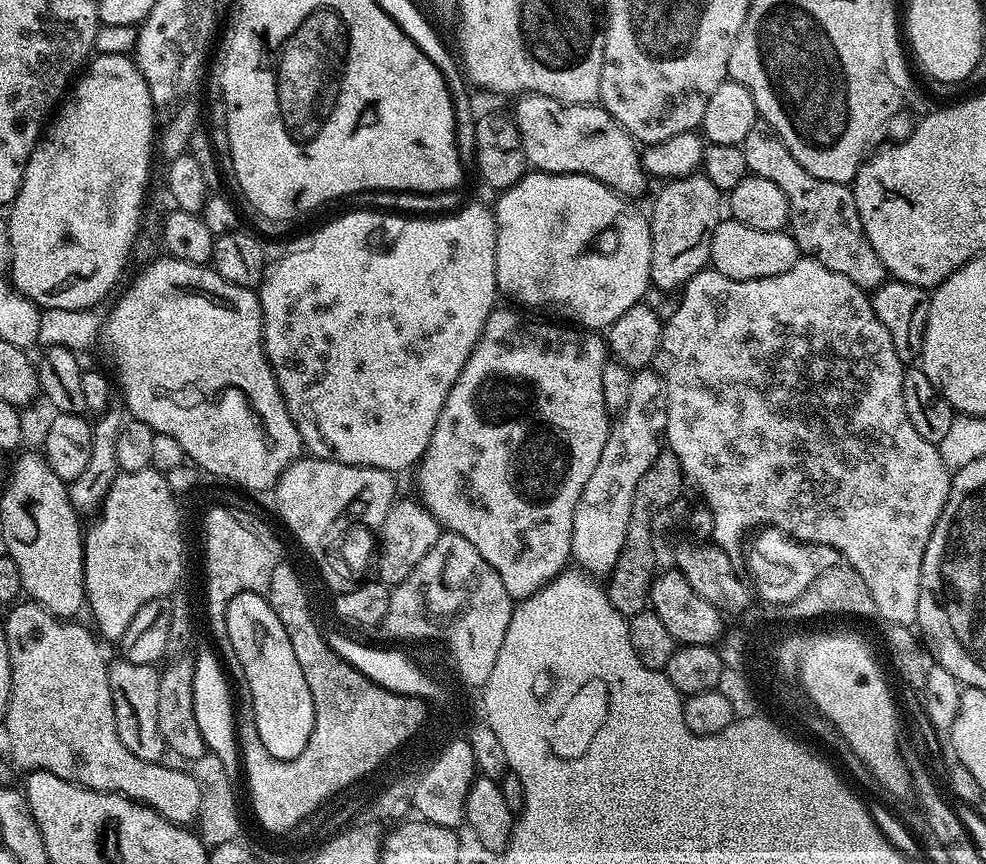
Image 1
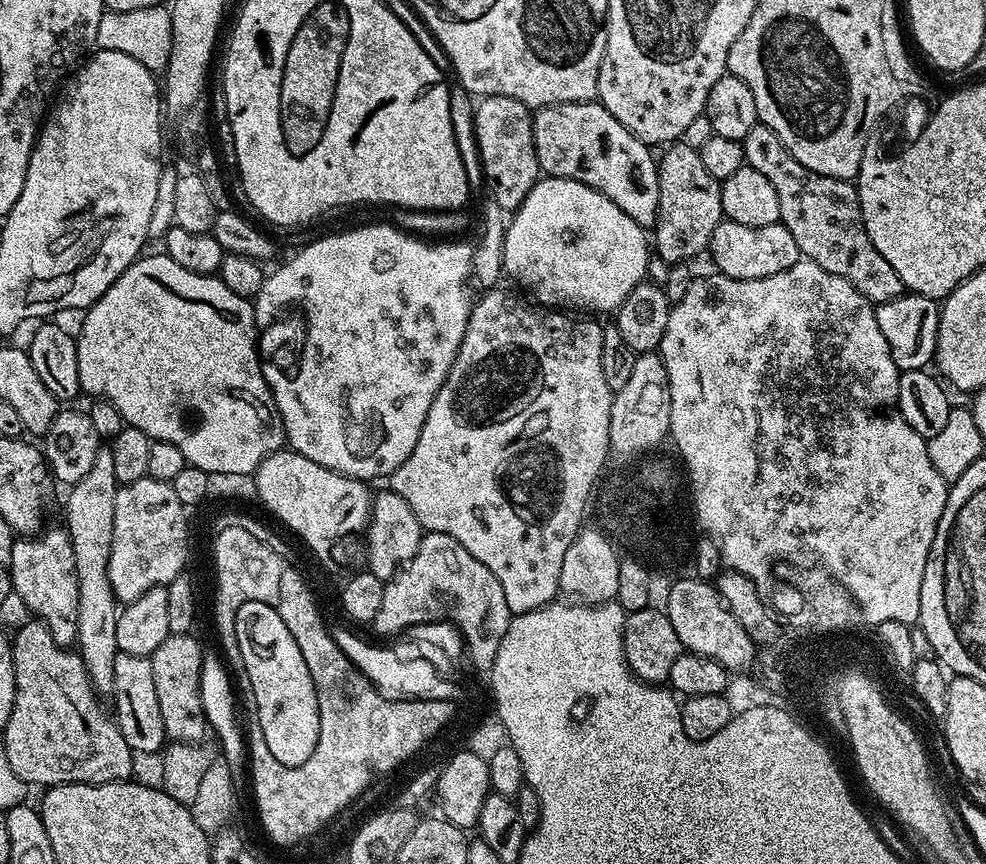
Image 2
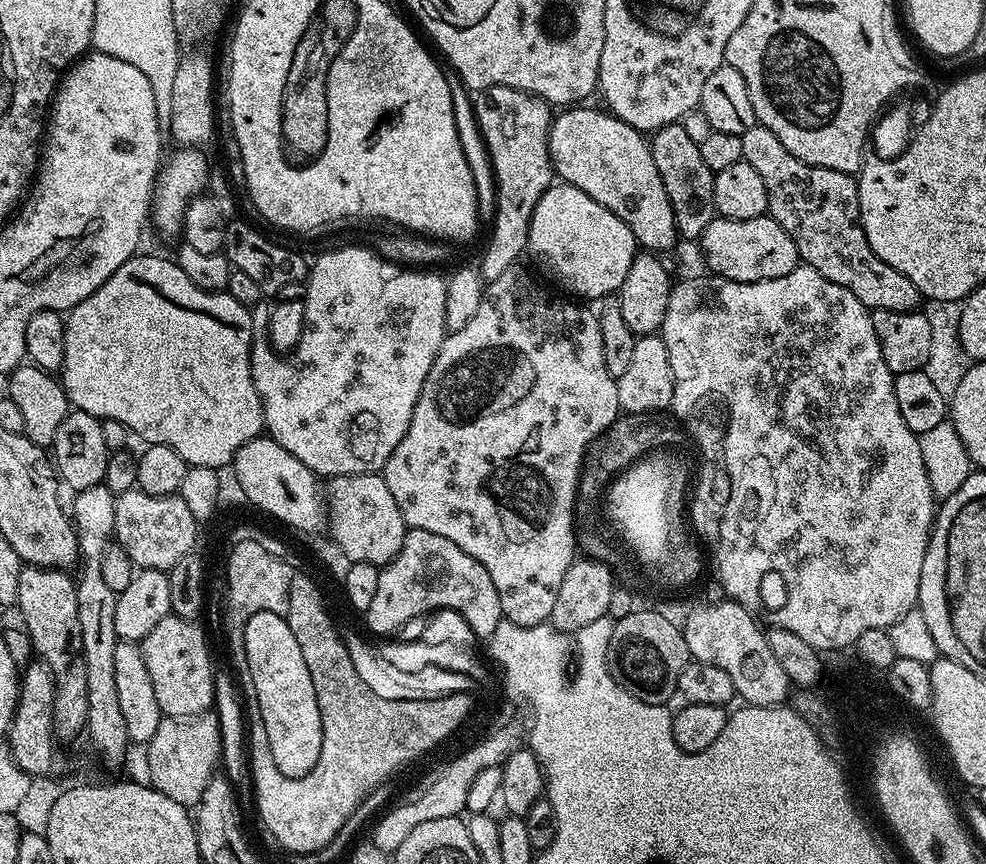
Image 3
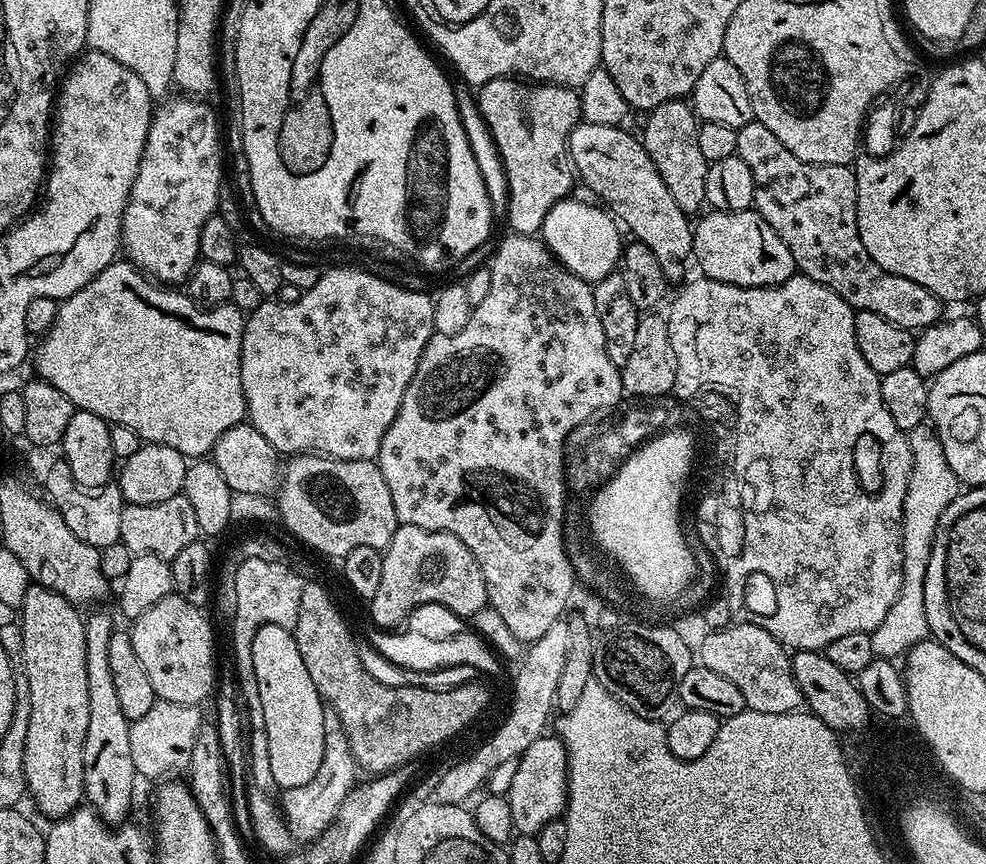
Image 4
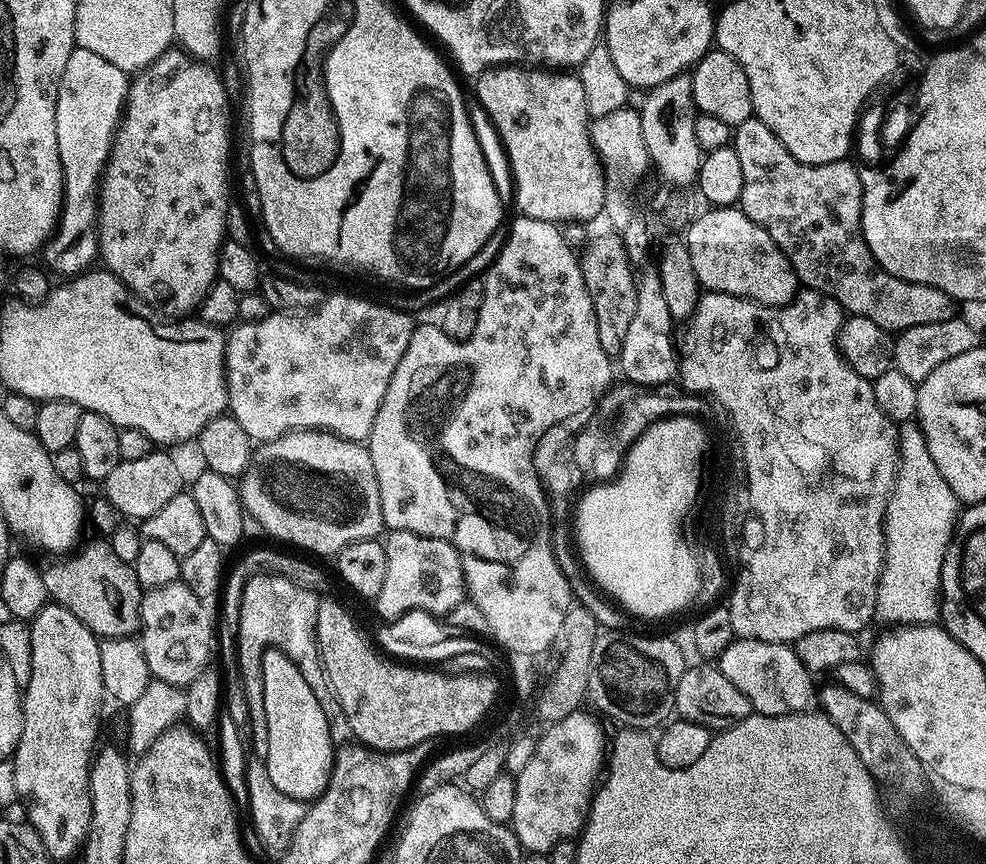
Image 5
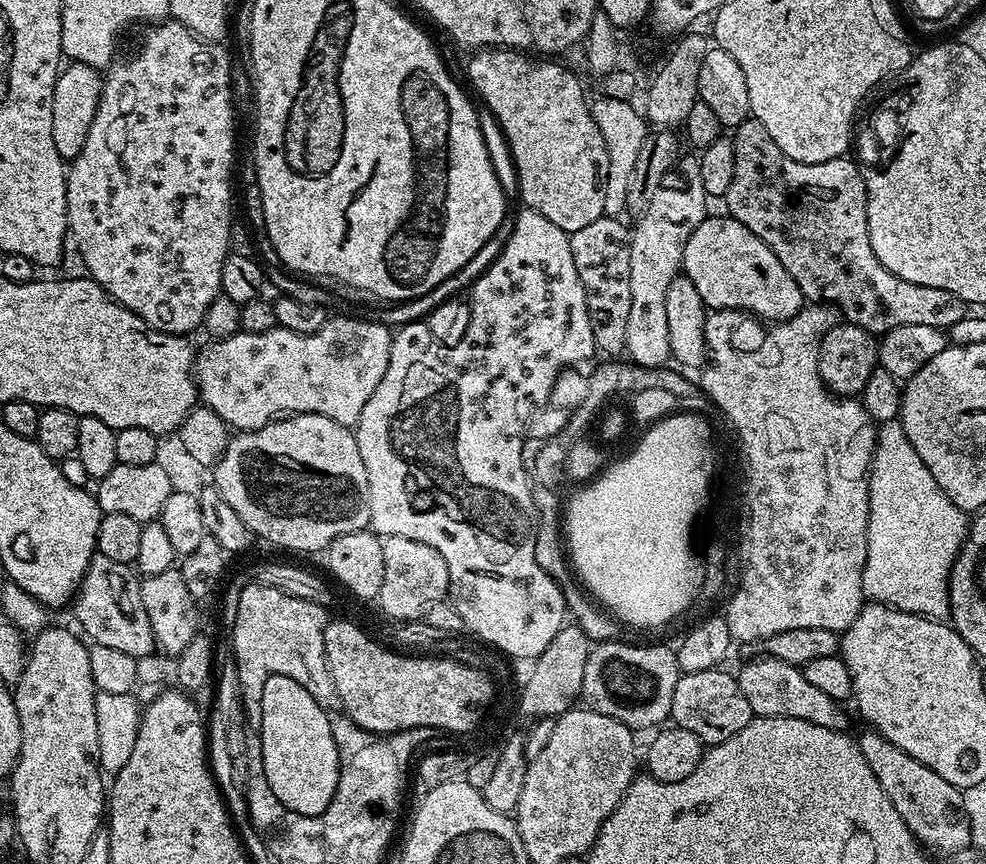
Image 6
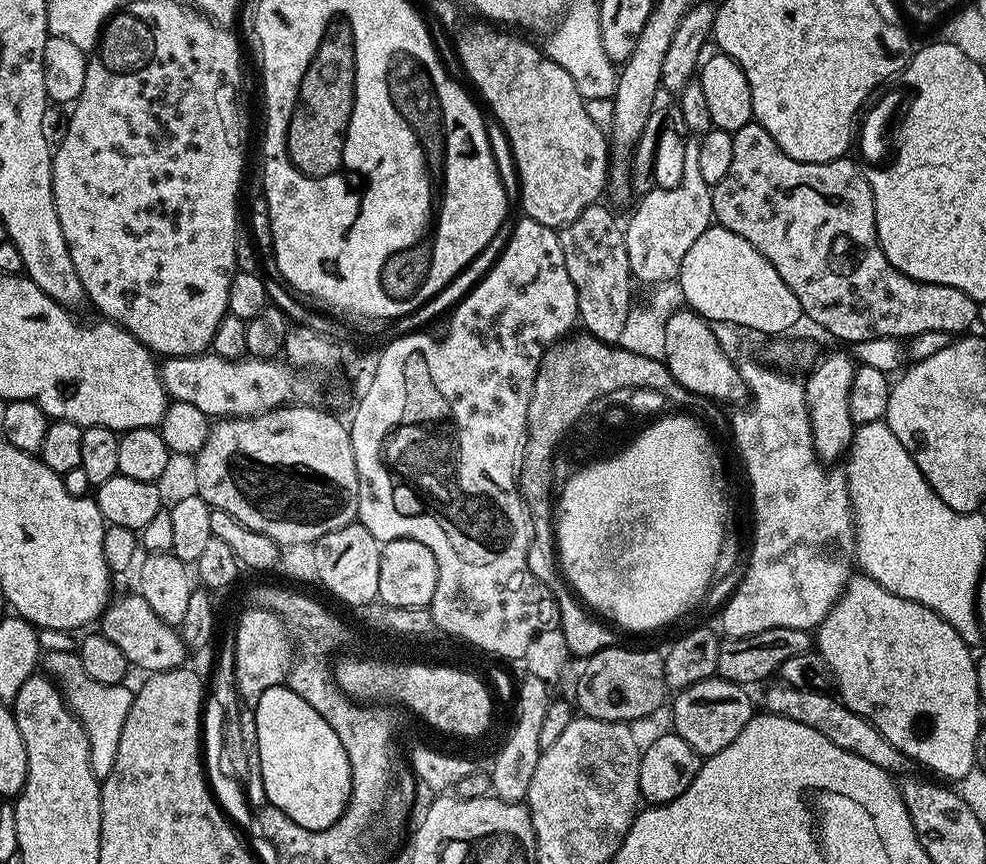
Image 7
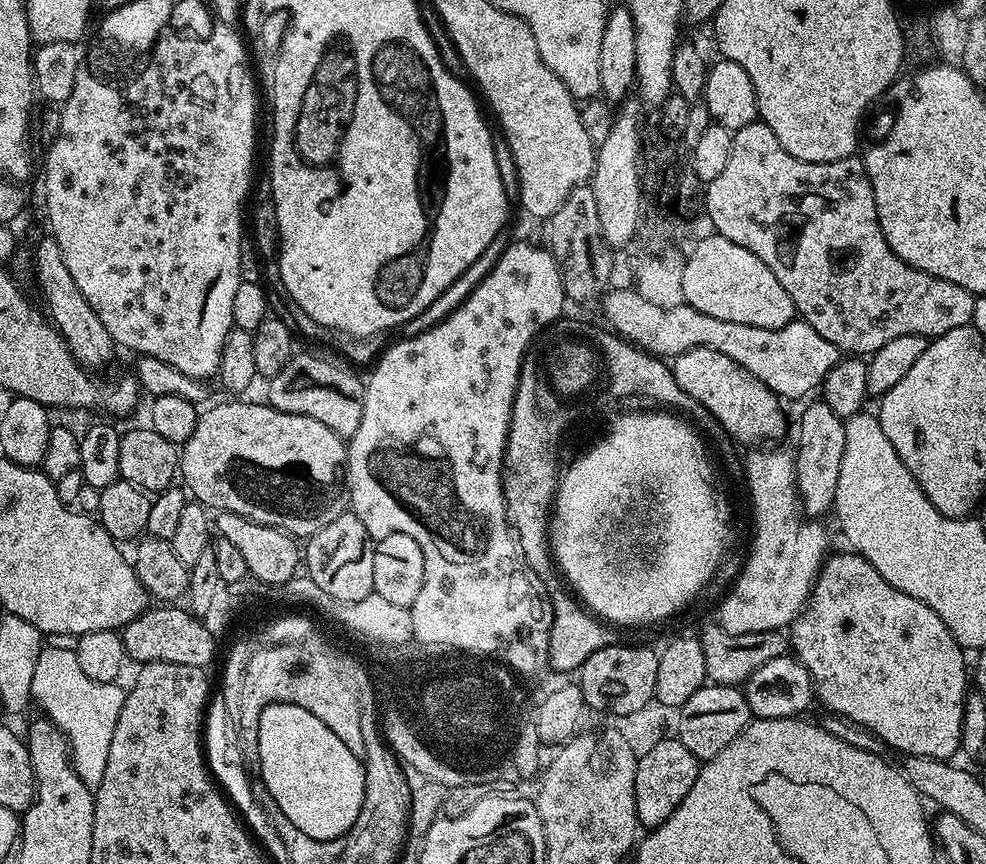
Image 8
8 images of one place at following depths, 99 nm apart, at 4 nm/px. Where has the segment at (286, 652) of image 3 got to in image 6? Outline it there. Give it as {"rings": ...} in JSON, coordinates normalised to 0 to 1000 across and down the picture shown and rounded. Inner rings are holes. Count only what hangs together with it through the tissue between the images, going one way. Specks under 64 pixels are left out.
{"rings":[[[275,782],[266,794],[266,882],[270,900],[273,903],[282,928],[293,941],[302,944],[322,944],[335,933],[343,910],[345,878],[343,877],[343,854],[337,847],[337,836],[328,815],[324,815],[313,801],[298,785]]]}

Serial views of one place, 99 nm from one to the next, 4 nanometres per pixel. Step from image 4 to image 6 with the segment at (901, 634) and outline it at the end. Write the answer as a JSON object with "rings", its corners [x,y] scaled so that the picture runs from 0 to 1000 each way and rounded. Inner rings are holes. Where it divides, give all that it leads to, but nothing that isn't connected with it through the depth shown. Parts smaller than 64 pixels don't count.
{"rings":[[[912,485],[901,486],[888,497],[888,520],[884,527],[884,539],[880,543],[880,631],[878,632],[878,655],[874,660],[874,683],[881,696],[889,699],[901,699],[916,708],[926,708],[932,713],[939,713],[947,718],[956,719],[962,712],[961,707],[961,666],[966,662],[966,653],[973,641],[978,623],[982,619],[983,598],[947,558],[947,549],[939,544],[939,535],[931,530],[931,521],[923,516],[919,507],[919,498],[913,492]]]}

